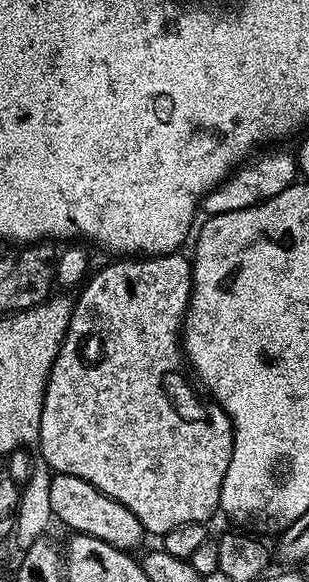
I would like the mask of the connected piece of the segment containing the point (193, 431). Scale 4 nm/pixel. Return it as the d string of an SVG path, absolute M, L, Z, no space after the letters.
M171 254L145 258L118 258L113 262L115 264L100 269L98 273L95 271L81 285L82 293L77 293L66 337L56 354L50 377L47 378L36 448L37 451L42 451L42 460L51 468L49 470L51 473L72 474L72 478L80 478L96 486L96 490L108 494L108 498L120 502L120 506L128 506L128 510L132 510L132 514L140 518L143 533L150 535L151 532L155 538L161 538L168 530L176 530L176 526L206 524L209 516L219 511L224 474L228 474L228 462L232 462L234 427L221 406L210 398L202 400L203 393L186 381L188 364L184 359L182 325L186 318L186 308L190 304L190 291L194 281L191 261L187 257L185 260L182 254Z

